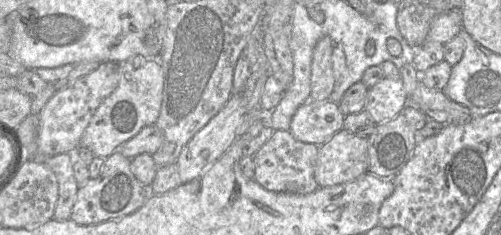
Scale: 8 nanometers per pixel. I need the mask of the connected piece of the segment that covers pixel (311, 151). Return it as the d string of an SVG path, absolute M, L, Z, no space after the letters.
M275 130L267 142L252 156L255 166L253 179L269 191L311 193L319 188L314 177L318 152L318 145L297 140L289 130Z

